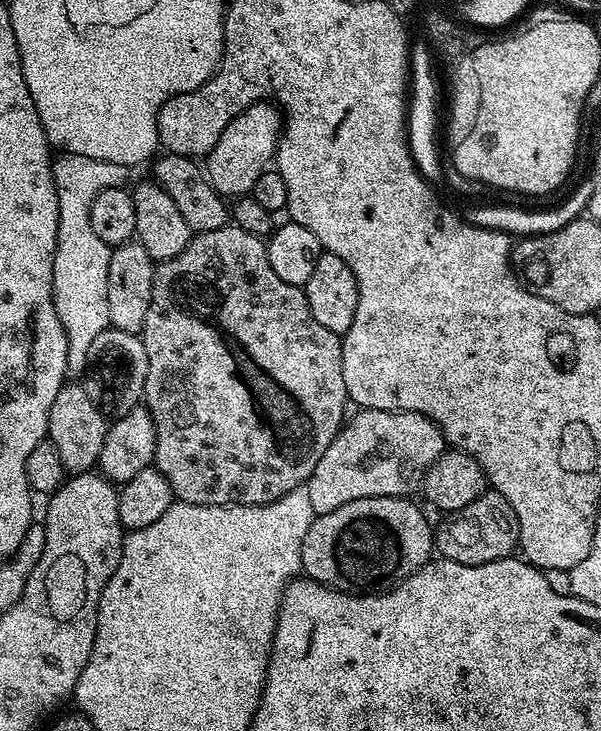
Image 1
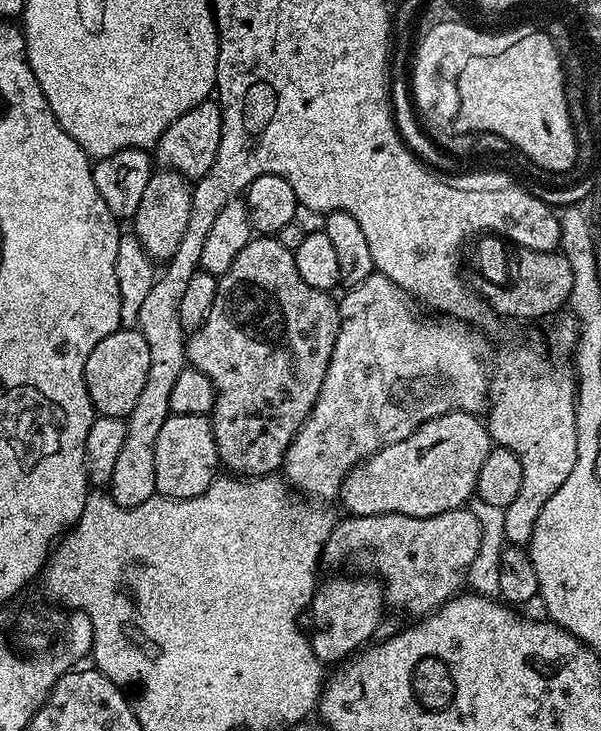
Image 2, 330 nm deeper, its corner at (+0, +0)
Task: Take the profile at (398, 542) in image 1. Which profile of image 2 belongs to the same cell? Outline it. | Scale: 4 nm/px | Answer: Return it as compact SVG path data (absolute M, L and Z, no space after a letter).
M344 574L333 575L336 577L326 581L325 584L323 581L312 593L310 605L312 649L325 666L339 665L361 651L375 637L381 620L386 616L384 589L379 579L368 574L340 575Z

